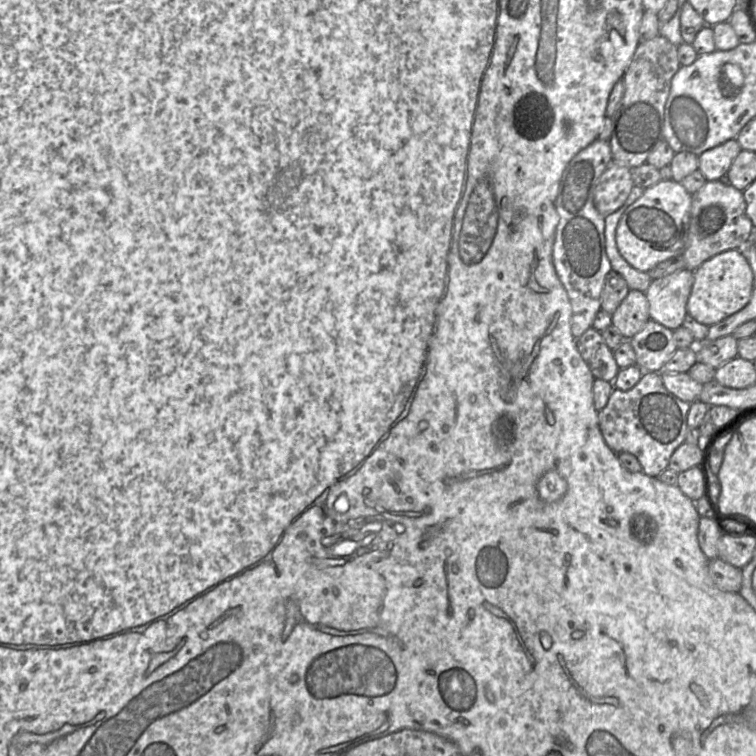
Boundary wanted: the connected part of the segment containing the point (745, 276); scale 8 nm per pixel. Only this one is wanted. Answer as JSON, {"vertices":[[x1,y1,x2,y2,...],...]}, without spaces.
{"vertices":[[730,249,703,262,694,272,694,282,687,301,687,313,707,326,721,322,741,310,753,291,753,273,741,250]]}

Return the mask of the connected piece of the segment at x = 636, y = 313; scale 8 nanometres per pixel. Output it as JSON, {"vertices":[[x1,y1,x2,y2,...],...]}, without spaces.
{"vertices":[[630,289,626,297,612,314,612,325,624,339,630,340,650,319,645,292]]}

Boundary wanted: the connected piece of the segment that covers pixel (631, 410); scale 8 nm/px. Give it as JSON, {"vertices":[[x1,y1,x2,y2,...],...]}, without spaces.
{"vertices":[[643,372,638,383,631,389,622,391,614,387,606,406,598,411,599,427,605,442,614,452,633,454,638,459,642,472,651,477,658,477,667,469,673,452,685,442,689,429,687,415,690,404,679,399,665,387,661,373]]}

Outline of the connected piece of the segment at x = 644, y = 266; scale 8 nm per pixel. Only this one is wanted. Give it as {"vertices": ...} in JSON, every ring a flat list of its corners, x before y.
{"vertices":[[660,180,645,189,643,195,626,209,619,220,616,243,621,256,635,269,647,272,662,261,683,255,689,233,691,204,692,194,674,180]]}

